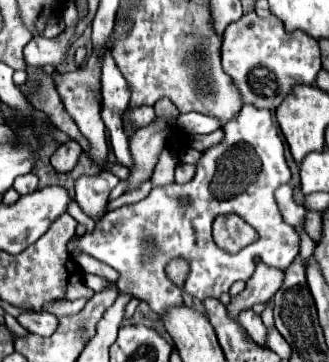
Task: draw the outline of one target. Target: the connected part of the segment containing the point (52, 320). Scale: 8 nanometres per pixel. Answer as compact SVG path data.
M21 312L17 316L17 322L33 334L51 332L57 328L57 318L53 314L47 314L47 312Z

